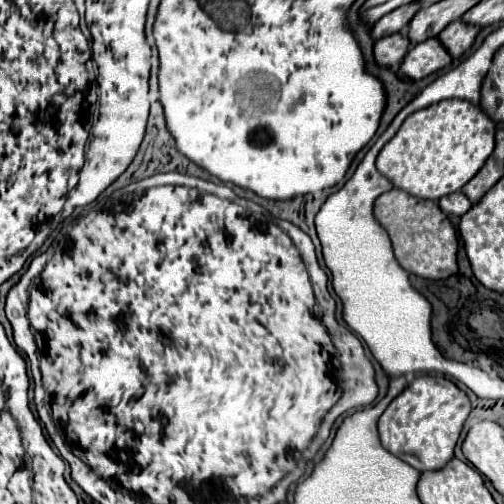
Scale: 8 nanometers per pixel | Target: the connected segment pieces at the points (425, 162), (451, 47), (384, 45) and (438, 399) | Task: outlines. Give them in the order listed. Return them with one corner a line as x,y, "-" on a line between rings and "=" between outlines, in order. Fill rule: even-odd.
445,99
411,113
395,137
381,149
375,167
393,187
421,199
439,199
459,191
487,161
495,145
495,123
475,105
461,99
=
453,21
439,33
439,41
447,49
447,53
451,53
451,57
457,59
473,45
473,39
477,33
479,33
479,27
465,25
463,21
=
403,33
379,39
373,45
373,57
379,67
397,67
409,51
409,41
=
433,375
417,377
379,417
381,445
417,471
441,469
453,459
457,439
469,413
471,401
453,381

